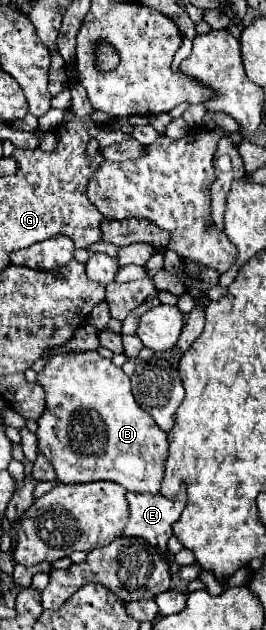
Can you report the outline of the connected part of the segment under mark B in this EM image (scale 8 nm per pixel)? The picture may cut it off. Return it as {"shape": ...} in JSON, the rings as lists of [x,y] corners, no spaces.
{"shape":[[[97,352],[55,354],[37,374],[37,384],[45,392],[45,410],[37,420],[39,452],[43,452],[53,464],[59,482],[79,484],[93,480],[111,480],[121,484],[129,492],[159,492],[169,446],[167,434],[163,430],[157,430],[153,418],[149,418],[149,414],[145,414],[137,406],[131,394],[129,376],[119,366],[99,356]]]}

